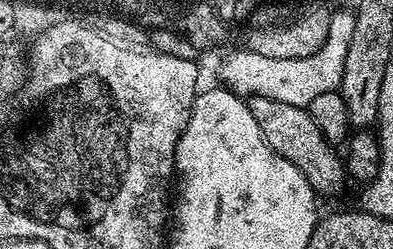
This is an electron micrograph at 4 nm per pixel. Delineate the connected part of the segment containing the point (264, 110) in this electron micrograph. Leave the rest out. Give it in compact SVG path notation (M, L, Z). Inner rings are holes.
M251 97L247 101L251 115L255 115L255 123L259 123L265 141L283 159L295 163L301 174L311 183L313 192L322 198L333 197L347 182L347 170L342 154L336 153L334 146L325 140L319 131L315 119L311 119L308 108L279 103L266 97Z

